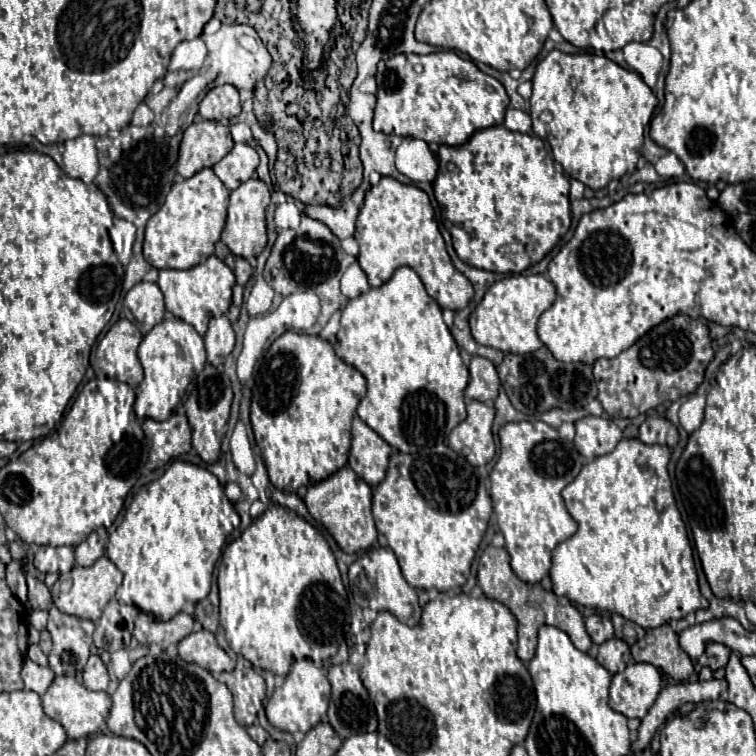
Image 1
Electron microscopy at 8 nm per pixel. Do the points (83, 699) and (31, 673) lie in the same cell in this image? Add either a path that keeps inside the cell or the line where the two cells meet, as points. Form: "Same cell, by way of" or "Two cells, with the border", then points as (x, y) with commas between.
Two cells, with the border (41, 695), (44, 694), (44, 692), (46, 692), (46, 690), (50, 687), (50, 684), (52, 684), (52, 682), (54, 681), (55, 675)

